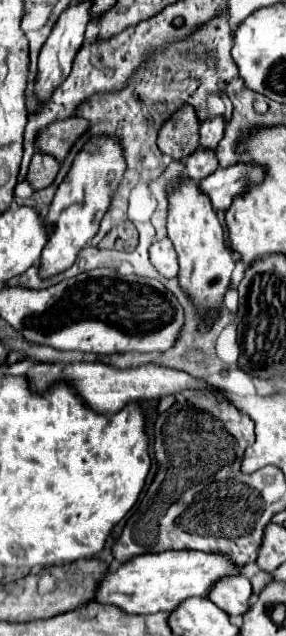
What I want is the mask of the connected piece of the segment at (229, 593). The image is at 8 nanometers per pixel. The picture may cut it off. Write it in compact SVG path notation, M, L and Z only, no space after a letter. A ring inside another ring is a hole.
M222 577L208 591L208 599L218 605L228 615L242 615L248 611L248 599L252 595L252 585L246 577Z

